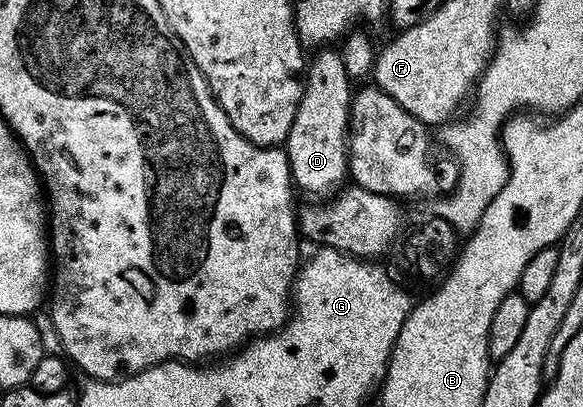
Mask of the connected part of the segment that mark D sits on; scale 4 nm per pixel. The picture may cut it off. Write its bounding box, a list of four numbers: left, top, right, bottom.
[285,50,353,194]

